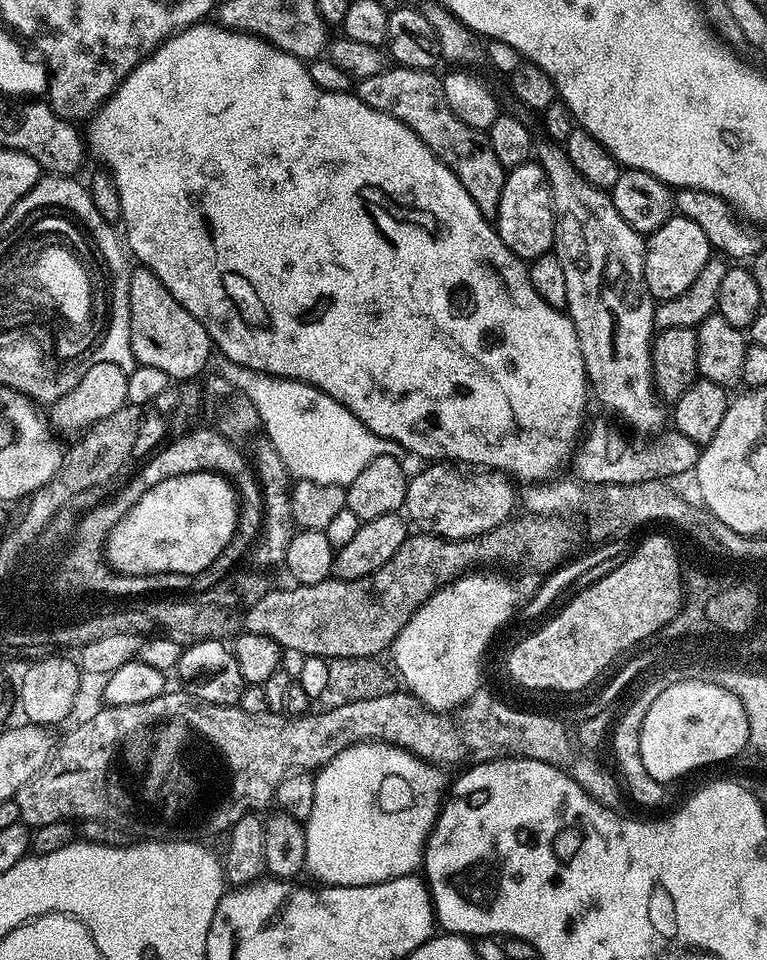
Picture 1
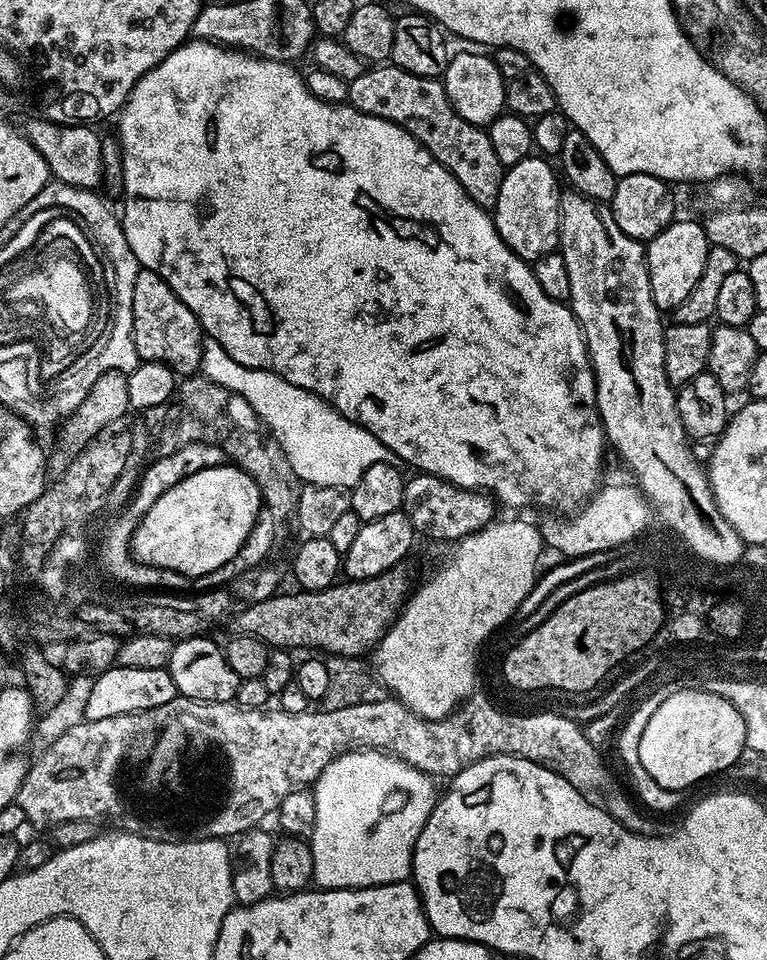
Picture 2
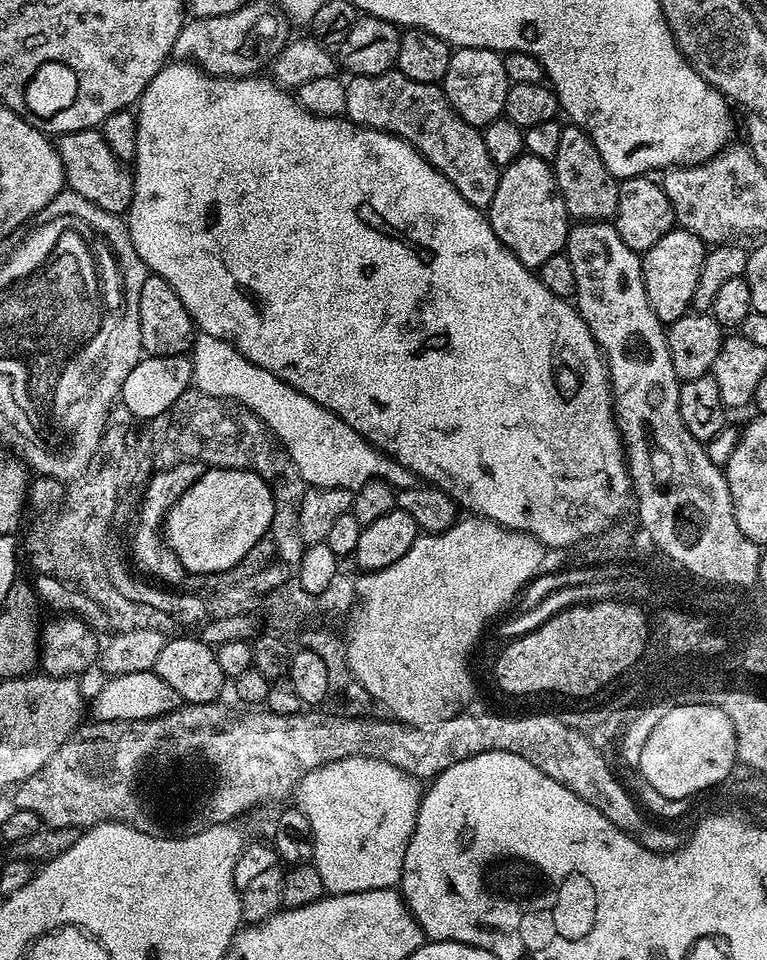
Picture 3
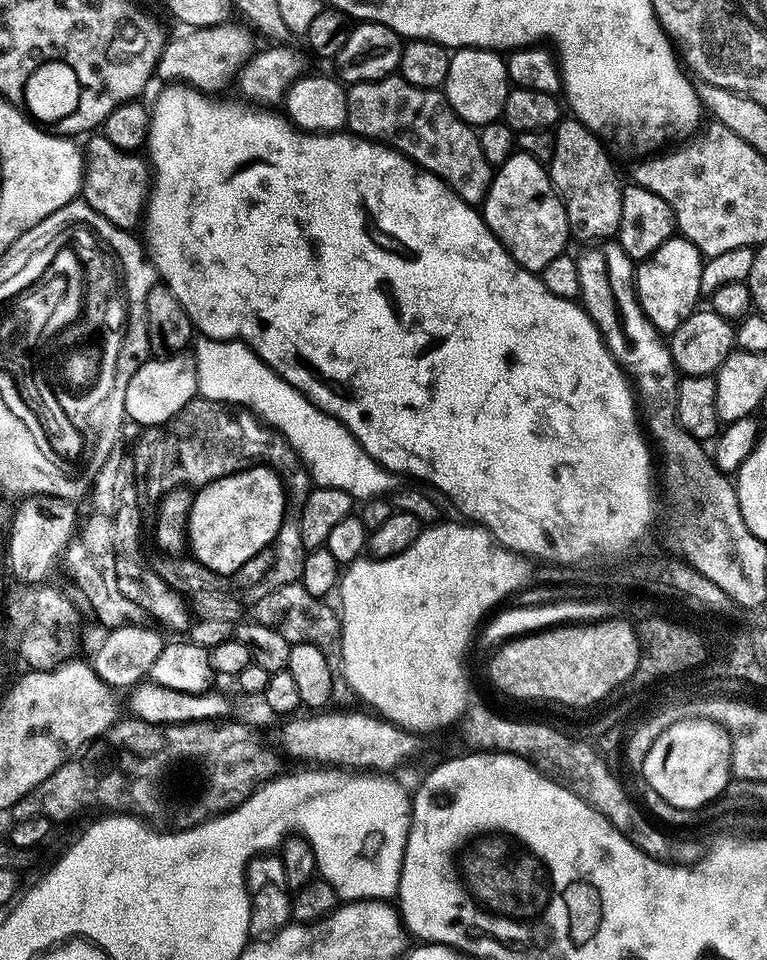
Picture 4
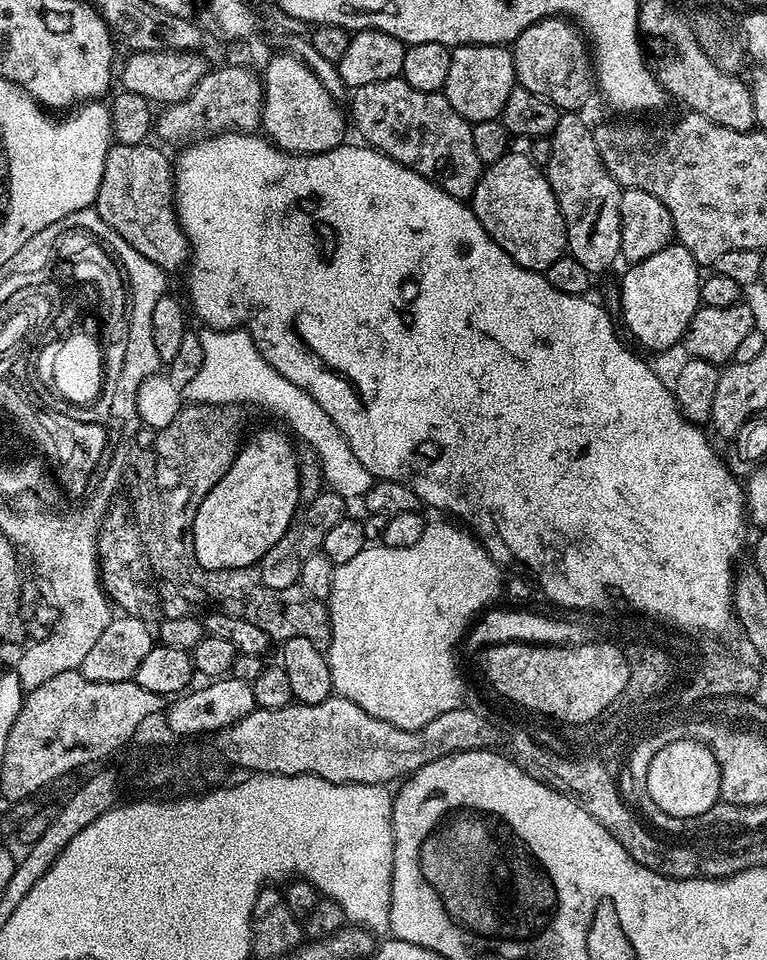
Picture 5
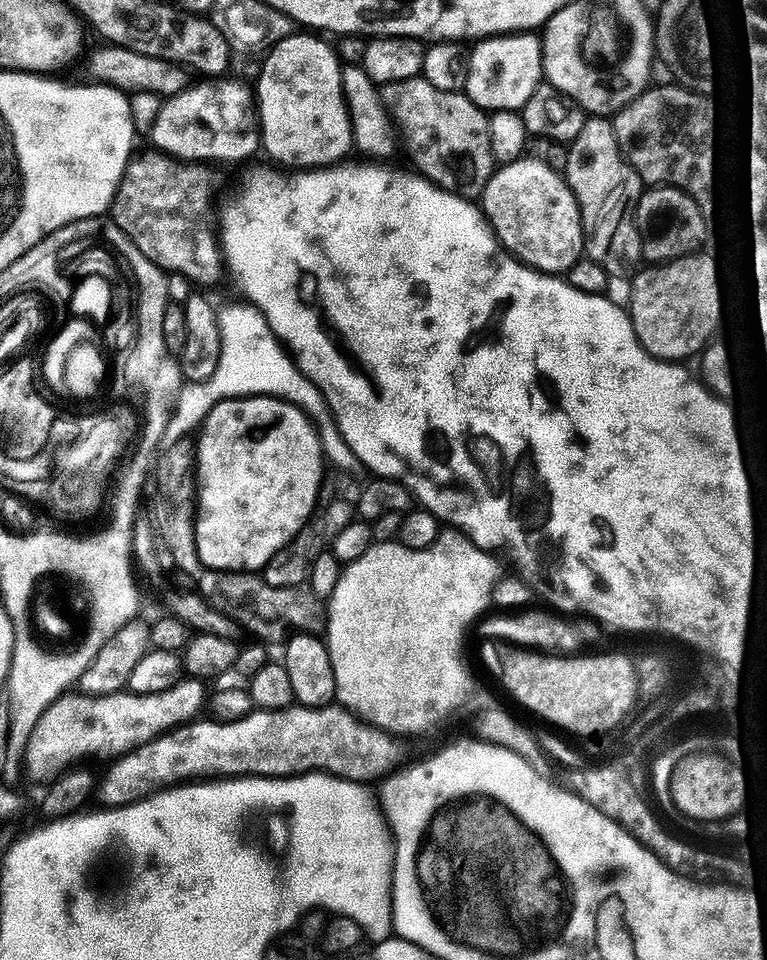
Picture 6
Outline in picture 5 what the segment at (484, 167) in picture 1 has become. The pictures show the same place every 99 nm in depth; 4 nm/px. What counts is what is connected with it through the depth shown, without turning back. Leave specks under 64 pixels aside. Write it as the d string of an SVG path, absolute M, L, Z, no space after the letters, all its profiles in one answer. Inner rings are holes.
M397 78L351 89L351 102L351 123L356 123L359 139L367 147L414 170L455 200L471 201L482 175L482 165L474 150L472 124L457 114L443 91L414 90L403 78Z

